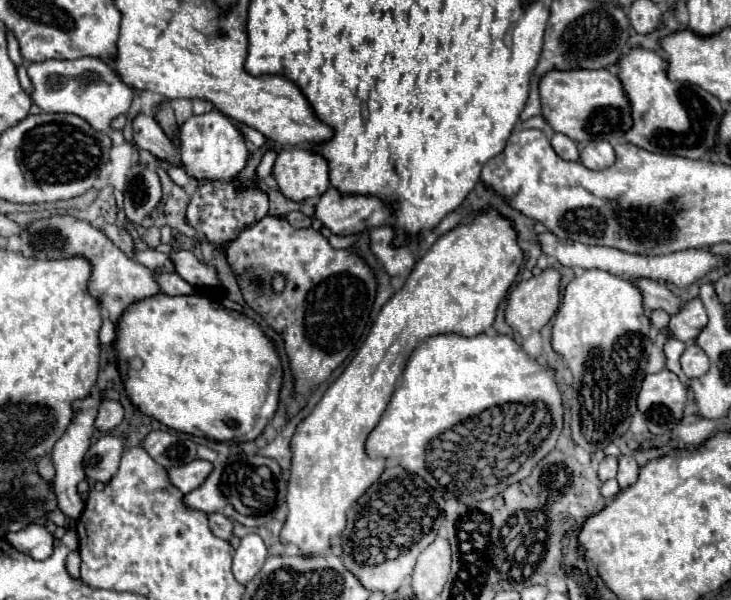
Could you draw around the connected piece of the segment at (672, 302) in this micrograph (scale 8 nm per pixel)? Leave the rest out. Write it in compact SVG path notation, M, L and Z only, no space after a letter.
M639 279L639 289L647 311L665 309L669 315L675 315L683 305L683 301L677 295L673 295L663 283L653 283L651 279Z

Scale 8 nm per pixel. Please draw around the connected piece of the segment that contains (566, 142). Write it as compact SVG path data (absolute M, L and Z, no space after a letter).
M553 133L553 137L551 137L551 145L553 145L555 153L557 153L561 159L565 159L565 161L577 161L577 159L579 159L577 143L573 143L573 139L569 139L567 135Z

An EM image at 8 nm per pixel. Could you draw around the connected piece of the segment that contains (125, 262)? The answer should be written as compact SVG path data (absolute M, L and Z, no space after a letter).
M53 215L47 219L33 221L31 225L27 225L27 231L19 237L19 241L15 241L15 245L7 245L7 249L21 251L25 257L39 257L39 259L61 259L61 257L85 255L93 265L93 273L89 279L89 293L101 299L101 307L109 313L109 319L115 325L131 305L161 293L161 287L157 287L157 279L153 279L155 275L153 271L125 257L125 253L117 245L113 245L91 223L79 221L69 215Z

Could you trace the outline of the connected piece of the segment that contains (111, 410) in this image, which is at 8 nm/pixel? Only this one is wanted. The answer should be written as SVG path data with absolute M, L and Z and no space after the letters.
M105 399L99 407L99 415L97 415L97 421L95 421L95 429L101 431L101 433L107 433L111 429L115 429L121 421L123 421L123 405L119 401L111 401L111 399Z

